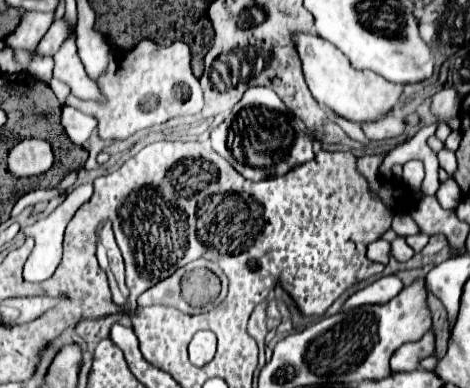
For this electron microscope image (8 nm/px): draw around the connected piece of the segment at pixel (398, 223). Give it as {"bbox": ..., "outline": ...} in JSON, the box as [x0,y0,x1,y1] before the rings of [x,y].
{"bbox":[391,213,421,236],"outline":[[[396,213],[391,228],[399,236],[411,236],[421,234],[419,226],[413,222],[409,213]]]}

